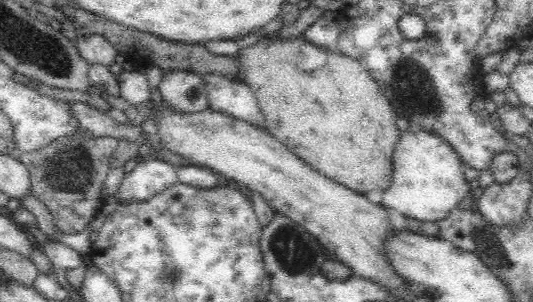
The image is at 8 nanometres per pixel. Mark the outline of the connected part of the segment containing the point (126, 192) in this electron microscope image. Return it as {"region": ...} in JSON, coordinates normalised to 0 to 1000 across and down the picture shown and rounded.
{"region":[[[281,513],[259,536],[248,570],[233,576],[233,589],[225,606],[225,626],[216,646],[218,662],[223,669],[233,662],[278,662],[278,656],[293,649],[293,642],[304,636],[310,623],[319,623],[334,599],[330,550]]]}

